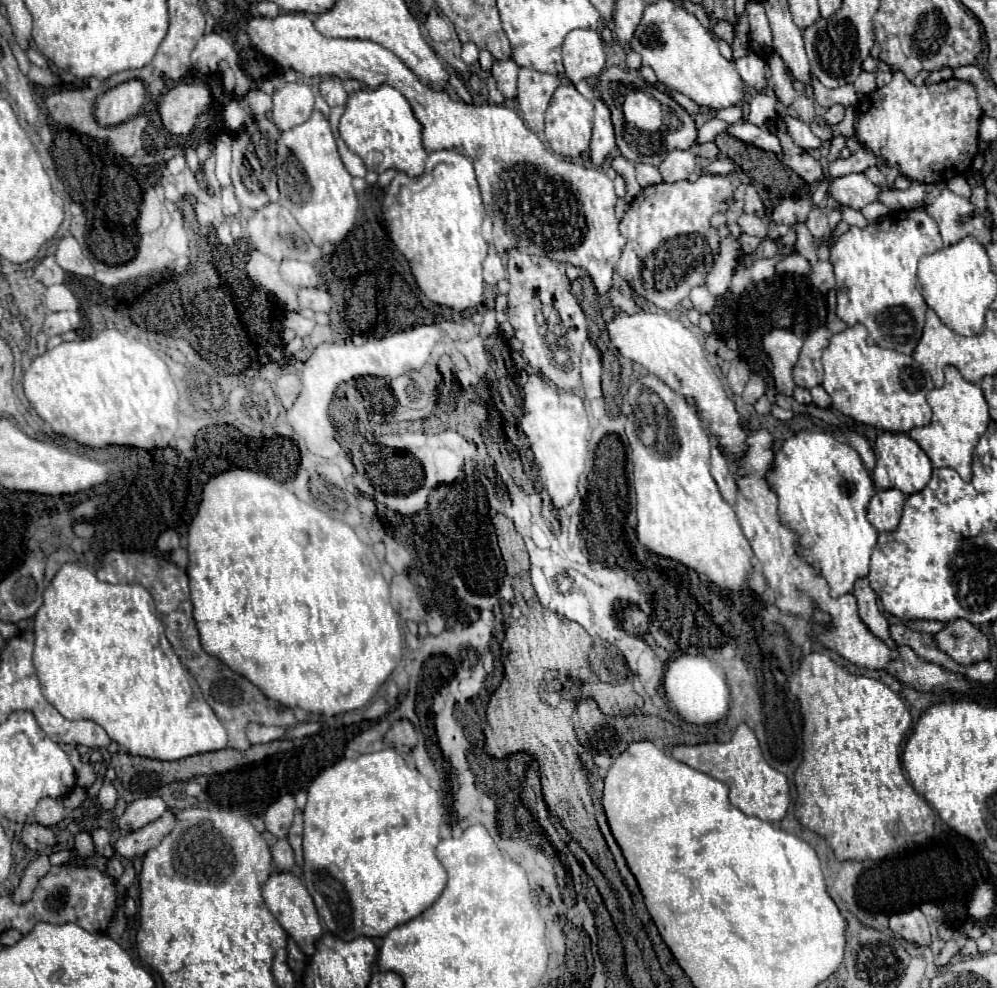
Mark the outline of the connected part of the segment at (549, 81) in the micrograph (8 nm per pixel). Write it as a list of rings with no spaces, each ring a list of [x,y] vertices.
[[[519,69],[519,83],[517,83],[517,103],[527,127],[535,133],[543,133],[543,117],[545,109],[559,87],[559,77],[551,73],[539,73],[533,69]]]

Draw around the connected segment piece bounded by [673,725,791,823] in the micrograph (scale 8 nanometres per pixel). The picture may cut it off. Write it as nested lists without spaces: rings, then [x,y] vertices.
[[[739,725],[729,743],[703,743],[695,747],[679,745],[679,747],[673,747],[673,757],[713,779],[723,781],[731,789],[729,793],[731,803],[737,809],[741,809],[745,815],[759,817],[769,823],[779,823],[789,809],[791,797],[789,797],[787,777],[777,769],[773,769],[763,759],[759,741],[747,725]]]

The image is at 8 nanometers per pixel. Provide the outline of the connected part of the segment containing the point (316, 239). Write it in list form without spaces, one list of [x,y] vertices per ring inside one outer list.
[[[315,109],[305,123],[281,133],[277,139],[275,173],[279,177],[279,203],[293,213],[315,245],[339,243],[347,237],[353,229],[359,203],[351,185],[353,177],[339,157],[333,127],[321,111]]]

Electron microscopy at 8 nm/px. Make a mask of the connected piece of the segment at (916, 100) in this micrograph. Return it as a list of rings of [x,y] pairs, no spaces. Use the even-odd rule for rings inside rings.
[[[895,71],[893,81],[859,105],[859,121],[855,137],[859,143],[875,153],[875,157],[897,163],[901,175],[919,183],[949,181],[971,167],[977,155],[977,129],[981,121],[981,107],[977,103],[975,87],[949,79],[931,85],[913,85],[901,71]]]

